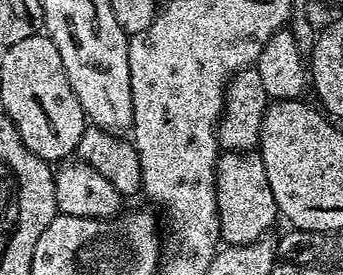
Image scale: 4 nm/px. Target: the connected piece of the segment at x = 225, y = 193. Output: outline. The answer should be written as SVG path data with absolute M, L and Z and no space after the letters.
M255 150L224 151L216 160L216 200L220 214L220 238L229 247L250 245L265 238L278 220L274 193L266 181L266 165Z

